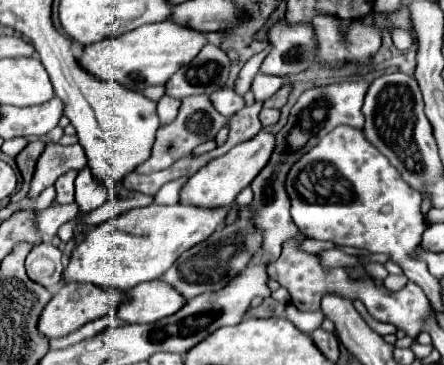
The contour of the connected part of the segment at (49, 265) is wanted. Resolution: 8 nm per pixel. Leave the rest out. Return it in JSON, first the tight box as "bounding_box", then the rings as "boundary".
{"bounding_box":[25,242,63,295],"boundary":[[[43,242],[37,244],[27,260],[25,260],[25,270],[27,276],[45,286],[52,295],[56,294],[61,288],[61,274],[63,274],[63,262],[61,262],[61,250]]]}

